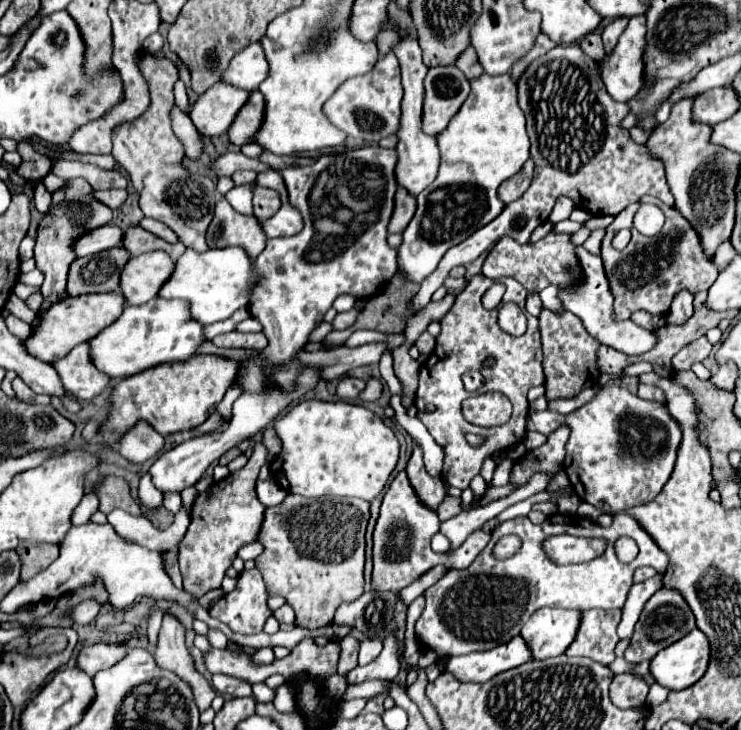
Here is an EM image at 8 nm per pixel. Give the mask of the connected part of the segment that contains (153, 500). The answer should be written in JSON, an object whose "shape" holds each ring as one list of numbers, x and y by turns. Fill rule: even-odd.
{"shape":[[144,473,140,479,140,501,148,507,148,511,154,511,162,505,162,491,158,491,152,481,150,481,150,473]]}

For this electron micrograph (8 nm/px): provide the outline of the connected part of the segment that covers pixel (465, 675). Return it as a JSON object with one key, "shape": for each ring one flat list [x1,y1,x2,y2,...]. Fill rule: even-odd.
{"shape":[[516,635,508,643,496,647,496,649,490,649,490,651,450,657,446,663,446,671,456,675,460,681,482,683,502,671,514,669,514,667,530,661,530,659,532,659,530,647,526,645,524,637]]}

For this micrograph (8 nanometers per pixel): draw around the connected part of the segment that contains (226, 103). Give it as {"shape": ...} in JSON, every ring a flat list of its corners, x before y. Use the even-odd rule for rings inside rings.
{"shape":[[220,81,198,97,190,111,190,119,204,137,224,135,248,97,250,91]]}

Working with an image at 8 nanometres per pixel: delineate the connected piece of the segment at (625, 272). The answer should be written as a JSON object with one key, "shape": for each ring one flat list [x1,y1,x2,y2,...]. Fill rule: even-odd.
{"shape":[[644,197,642,203,654,203,666,215,666,223,660,231,660,235,644,237,632,227,632,217,638,211,638,203,632,203,616,215,614,223,606,229,606,237,602,241,602,261,604,261,608,281,610,281,610,289,614,293,616,317,620,321,630,319,630,315,634,311,666,315,670,311,670,303,674,299,674,293,678,293,678,289,686,289,690,293,708,291,710,283,714,283,718,277,718,267,716,267,714,259,706,257,706,253,702,253,702,243,698,241,698,233,694,233,694,227,678,213,678,209,666,207,662,201,658,201,654,197],[624,227,630,227,632,239,630,239,628,247,624,247,622,251,616,251,612,247,612,237,616,231,620,231],[662,281,666,281,668,285,662,287,660,285]]}

